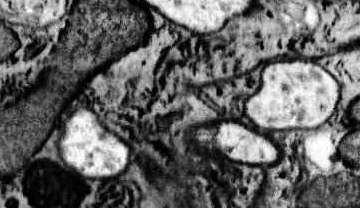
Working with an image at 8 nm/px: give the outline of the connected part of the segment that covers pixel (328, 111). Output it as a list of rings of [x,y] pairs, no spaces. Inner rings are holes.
[[[275,60],[263,68],[261,88],[245,100],[245,116],[263,132],[317,128],[329,120],[337,108],[341,86],[313,60]]]

